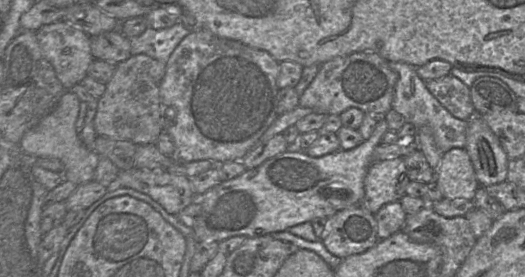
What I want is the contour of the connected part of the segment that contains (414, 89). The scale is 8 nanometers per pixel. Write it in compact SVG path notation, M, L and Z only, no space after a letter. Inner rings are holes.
M388 61L389 66L397 73L398 79L394 88L392 109L401 114L406 122L417 129L427 127L433 136L438 149L444 154L452 148L465 148L468 121L454 117L428 90L425 81L420 78L417 68L404 63Z

